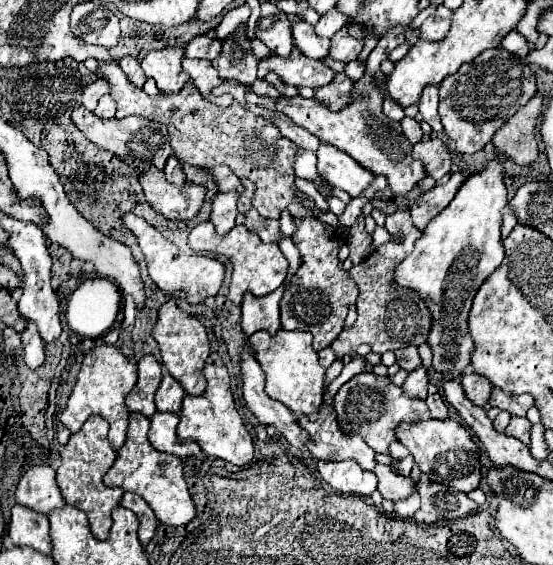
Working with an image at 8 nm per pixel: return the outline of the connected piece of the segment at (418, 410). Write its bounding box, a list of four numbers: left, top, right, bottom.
[333,372,431,454]

